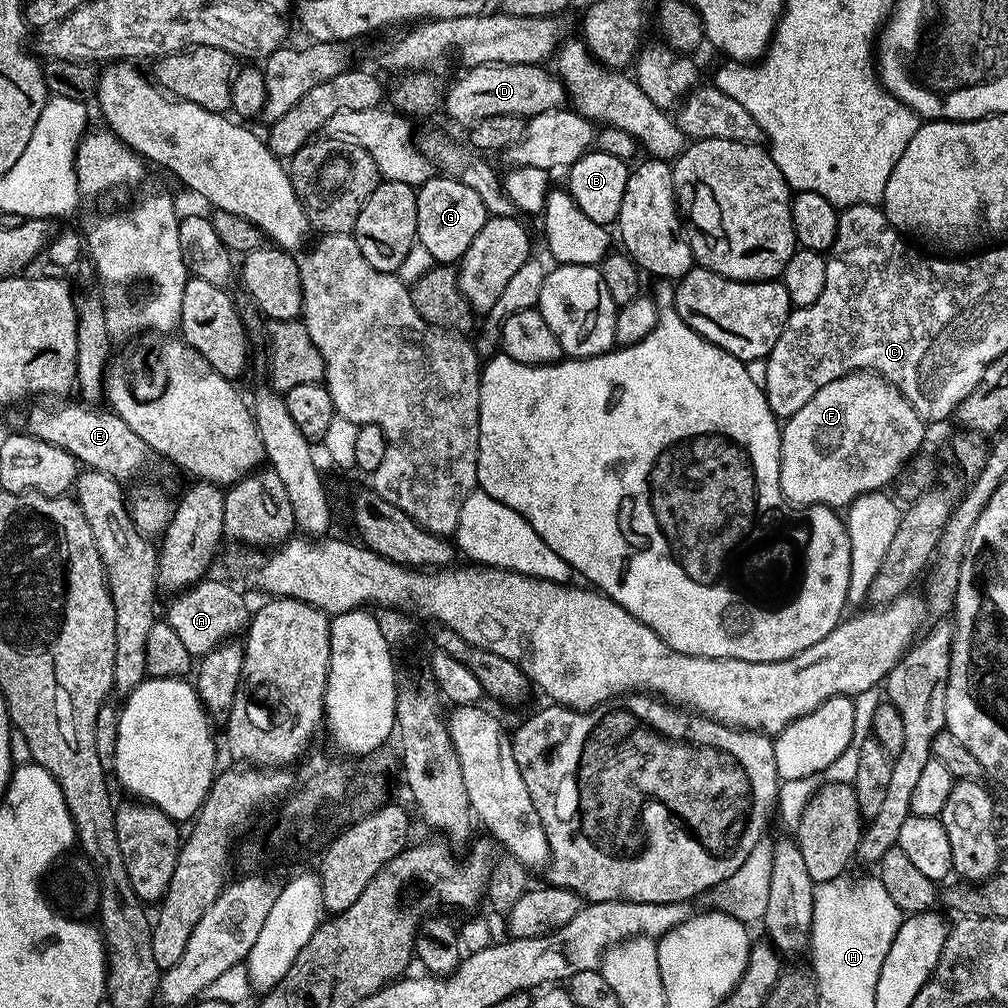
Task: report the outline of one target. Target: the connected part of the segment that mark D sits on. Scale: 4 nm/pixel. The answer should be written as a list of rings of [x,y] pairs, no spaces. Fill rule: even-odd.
[[[483,64],[477,68],[467,69],[456,80],[456,84],[447,85],[442,96],[443,111],[448,111],[448,116],[452,120],[457,120],[463,126],[471,126],[482,118],[494,118],[494,114],[514,114],[531,118],[543,112],[552,112],[555,108],[561,107],[565,103],[566,93],[559,83],[551,75],[544,73],[543,67],[535,64]]]

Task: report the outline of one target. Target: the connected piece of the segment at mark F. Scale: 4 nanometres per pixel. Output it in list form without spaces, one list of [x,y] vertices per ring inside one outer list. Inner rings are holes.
[[[852,372],[850,375],[844,375],[834,382],[827,383],[826,386],[822,386],[801,410],[796,411],[783,423],[781,427],[779,466],[779,484],[782,486],[782,492],[790,504],[800,508],[812,507],[813,504],[846,508],[864,493],[877,492],[889,487],[898,478],[908,462],[923,449],[921,446],[926,438],[926,428],[928,428],[927,423],[910,406],[907,398],[887,380],[873,372]]]

